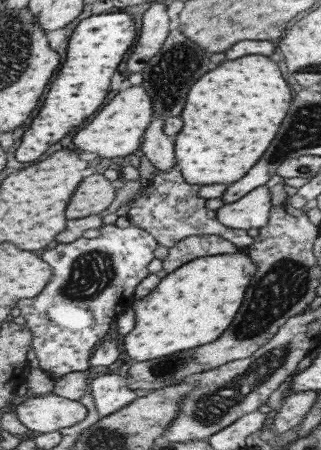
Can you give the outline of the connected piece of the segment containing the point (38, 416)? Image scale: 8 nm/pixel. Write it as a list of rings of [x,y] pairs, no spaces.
[[[54,393],[26,399],[16,413],[31,430],[48,434],[82,423],[90,409],[80,400]]]

